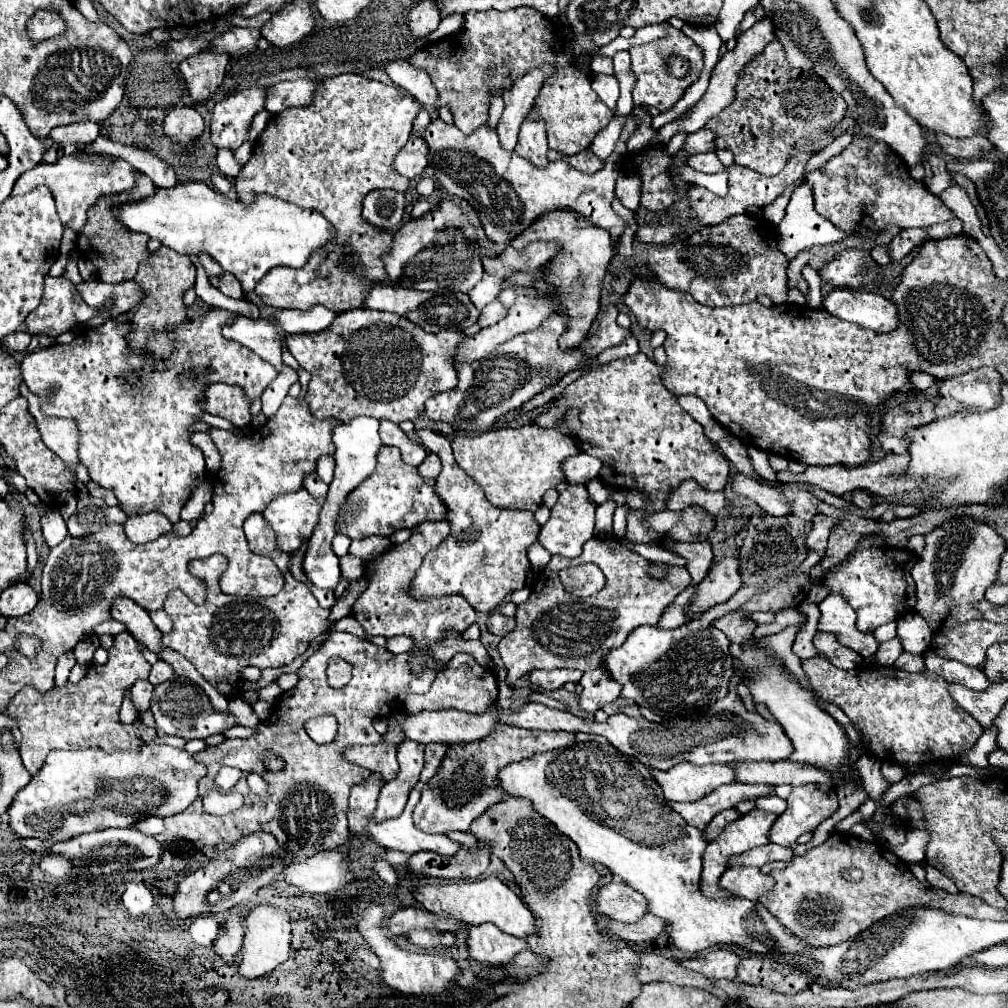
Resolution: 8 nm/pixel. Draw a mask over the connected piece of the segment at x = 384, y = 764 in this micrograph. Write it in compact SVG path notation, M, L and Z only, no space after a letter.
M379 742L375 746L351 746L345 750L345 758L349 762L379 774L385 782L397 776L399 764L395 754L397 754L397 748L387 742Z

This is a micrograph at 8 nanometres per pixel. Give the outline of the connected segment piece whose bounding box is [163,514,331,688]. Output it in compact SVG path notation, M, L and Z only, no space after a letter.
M251 514L245 522L245 536L249 550L271 558L277 568L285 576L285 586L279 594L269 598L237 598L225 596L219 588L219 576L227 568L227 558L221 554L213 554L203 560L191 560L189 572L205 582L207 600L205 604L191 602L181 590L171 590L165 606L167 614L173 620L173 632L163 636L165 646L185 656L213 686L237 686L239 672L247 666L279 668L287 666L295 660L295 656L303 654L311 640L323 634L331 624L327 620L329 610L323 610L311 590L297 582L289 572L289 554L281 552L273 542L273 528L263 520L261 514Z

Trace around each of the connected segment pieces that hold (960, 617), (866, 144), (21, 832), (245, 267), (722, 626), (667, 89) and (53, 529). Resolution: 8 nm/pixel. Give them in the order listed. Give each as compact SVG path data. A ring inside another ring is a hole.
M951 518L925 534L925 540L927 546L913 568L913 580L917 584L917 614L927 620L933 636L951 630L957 624L981 620L983 616L975 604L985 598L985 590L997 580L999 560L1007 548L1005 540L989 524L971 518Z
M867 136L855 138L841 154L827 160L821 168L809 172L805 182L813 190L817 214L853 238L863 238L863 230L881 234L889 226L929 228L955 218L941 198L929 194L921 182L911 178L909 166L905 166L905 162L901 162L901 158L897 158L897 154L893 154L885 142Z
M143 744L129 752L117 750L111 754L103 750L75 750L75 752L55 750L53 754L47 756L43 768L31 778L31 782L23 790L19 790L17 796L13 798L7 810L9 826L21 838L39 838L39 840L59 842L59 840L77 838L87 832L103 830L103 828L133 826L135 822L149 815L164 818L182 812L199 797L199 778L203 778L205 774L207 774L207 768L195 762L191 754L171 746L155 748L155 746ZM165 766L173 766L169 771L169 777L165 777Z
M199 180L175 184L173 188L157 188L153 196L147 196L137 202L113 206L111 210L113 210L115 218L129 232L143 232L149 238L155 238L163 246L173 248L175 252L185 254L185 256L197 256L201 252L209 254L225 272L231 272L239 280L239 284L243 286L245 292L253 290L255 284L275 266L301 268L315 248L321 248L331 238L335 238L335 230L329 226L329 222L319 212L293 206L293 204L273 198L273 196L257 196L255 202L247 206L239 200L225 198L223 194L215 192L205 182L199 182Z
M731 612L731 614L723 616L723 618L717 618L717 620L713 622L713 626L715 626L717 630L721 630L721 632L729 638L729 642L735 642L735 644L747 642L747 640L751 638L753 630L755 630L753 620L749 620L749 618L743 616L741 612Z
M667 22L663 24L663 28L669 32L667 38L653 40L653 42L649 42L649 44L635 46L635 48L629 50L629 54L631 54L631 72L633 72L635 78L637 78L637 82L635 82L633 90L631 90L633 102L635 102L637 106L653 106L653 108L657 108L659 112L665 112L665 110L673 108L675 102L685 94L687 86L691 86L693 82L699 80L701 70L703 70L703 52L701 52L701 48L699 48L691 38L687 38L681 30L669 26ZM671 54L681 54L683 58L687 58L687 60L691 62L689 76L677 80L677 78L673 78L673 76L667 74L667 70L665 70L665 56L671 56Z
M45 510L45 514L41 516L41 530L43 530L45 542L51 548L57 546L67 536L67 526L57 510Z

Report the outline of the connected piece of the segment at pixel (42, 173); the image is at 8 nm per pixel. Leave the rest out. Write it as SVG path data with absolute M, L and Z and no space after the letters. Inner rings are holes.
M79 152L79 154L71 154L71 156L61 156L57 160L57 164L41 162L33 170L27 170L25 174L21 174L21 178L17 178L11 194L17 196L17 194L31 192L37 186L47 186L57 202L57 210L59 210L59 218L61 218L63 226L81 234L81 230L87 222L85 212L89 210L89 206L93 206L101 194L109 194L109 192L115 194L115 192L131 190L133 182L135 182L133 168L125 160L111 158L111 156L99 158L99 154ZM107 160L111 160L111 164L107 164Z

